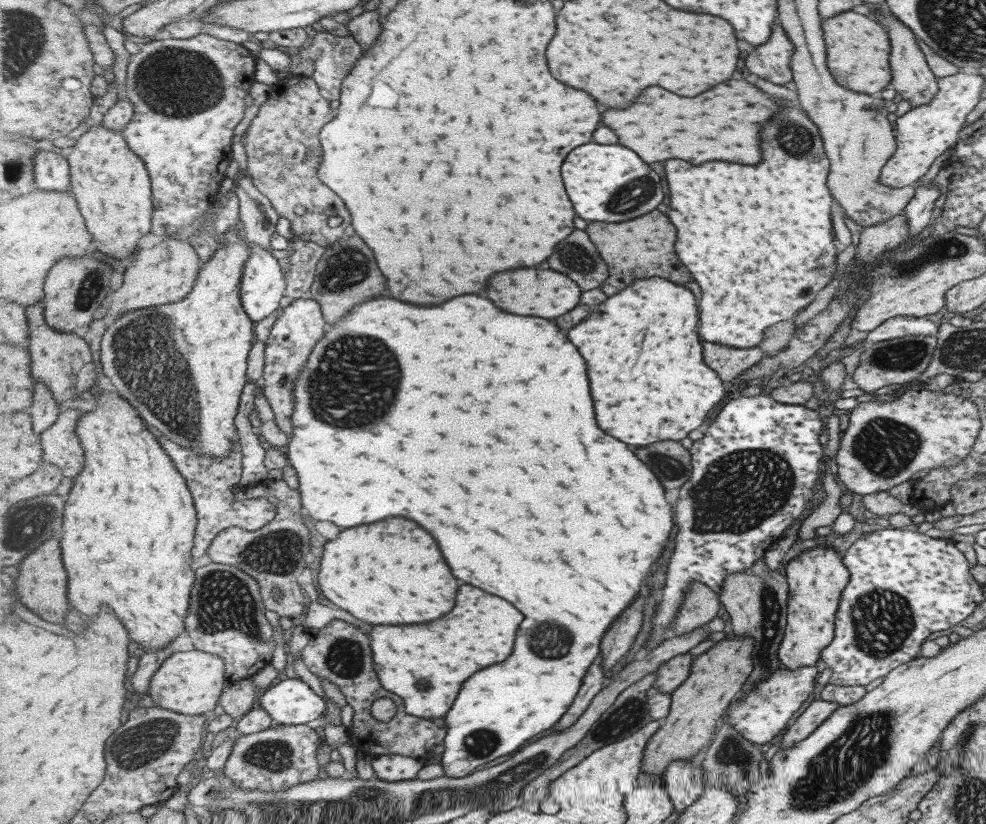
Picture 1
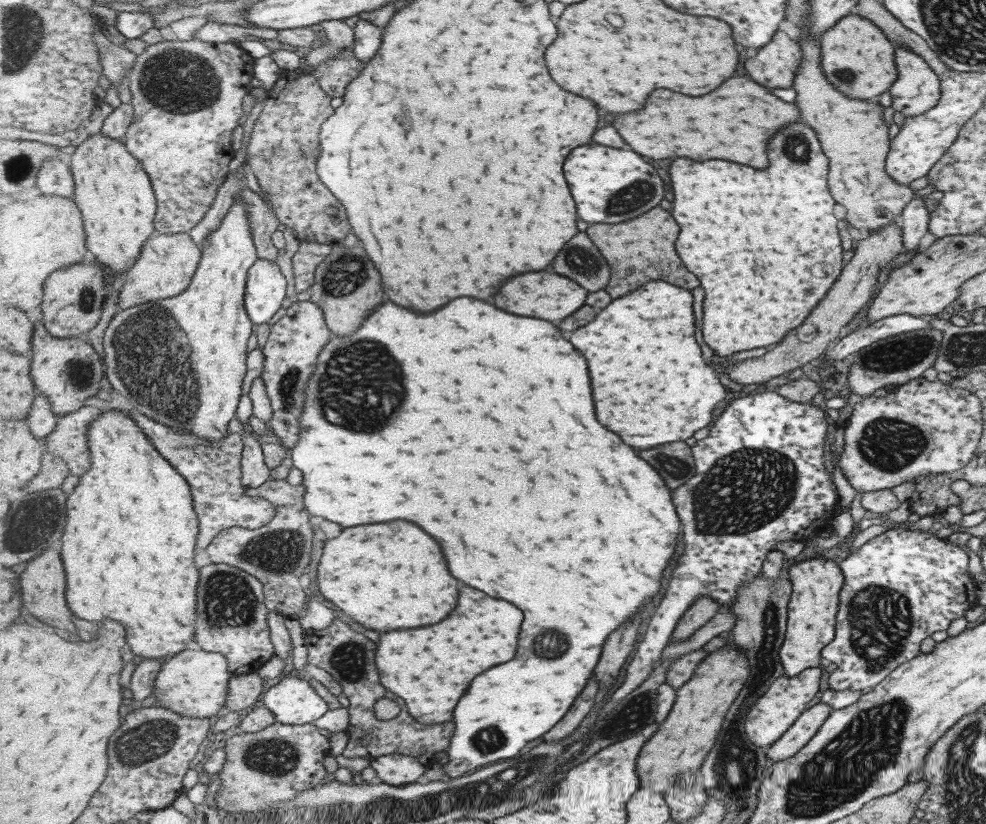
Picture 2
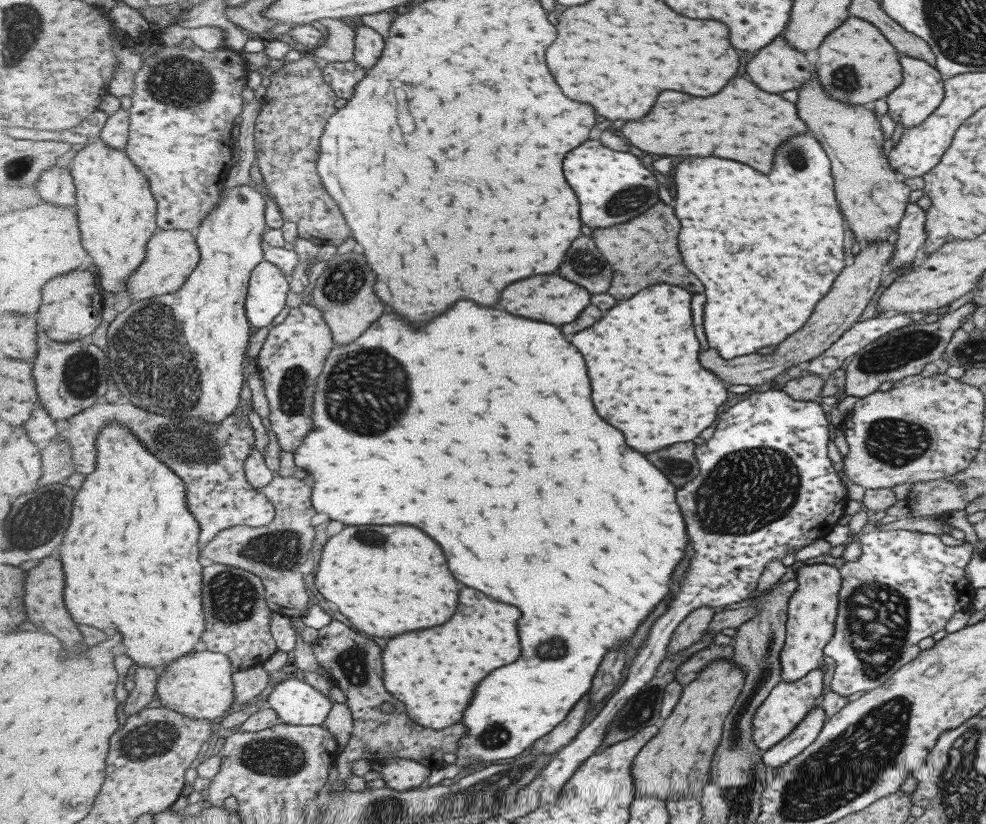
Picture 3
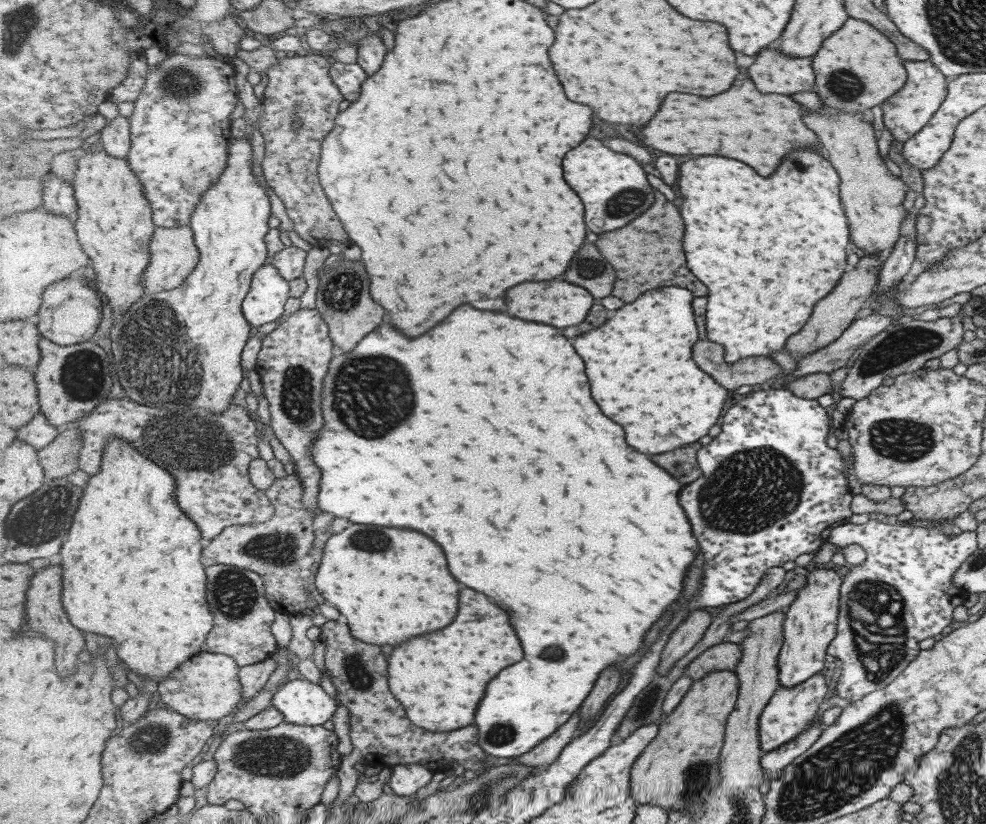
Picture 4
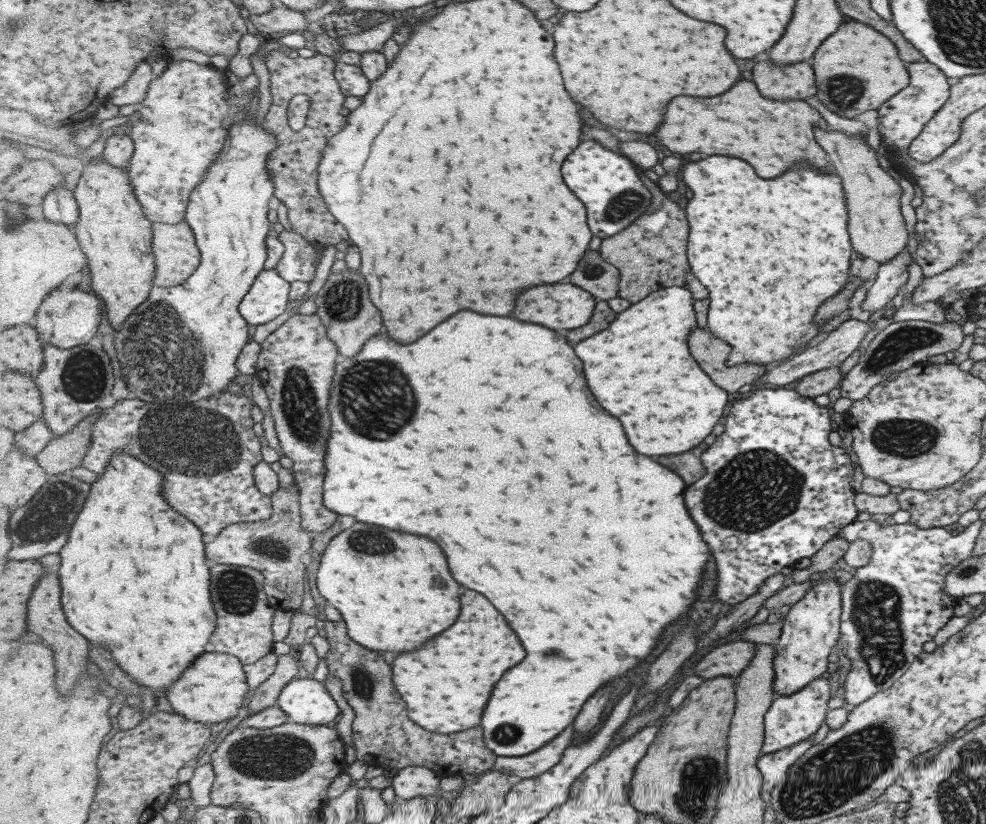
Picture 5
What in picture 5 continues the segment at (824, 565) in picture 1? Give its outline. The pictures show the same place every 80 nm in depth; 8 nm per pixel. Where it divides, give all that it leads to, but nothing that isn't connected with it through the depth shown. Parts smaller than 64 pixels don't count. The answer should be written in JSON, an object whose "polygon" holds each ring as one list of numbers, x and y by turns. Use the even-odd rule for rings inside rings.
{"polygon":[[819,578,803,596,788,608,775,640,773,667,774,694,790,695,827,672,827,655,832,652,839,636,840,585,835,579]]}

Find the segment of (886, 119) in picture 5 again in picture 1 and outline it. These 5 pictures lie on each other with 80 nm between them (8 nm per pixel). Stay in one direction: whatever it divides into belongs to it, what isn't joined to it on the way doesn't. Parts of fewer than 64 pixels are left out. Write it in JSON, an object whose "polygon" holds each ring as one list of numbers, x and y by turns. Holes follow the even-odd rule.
{"polygon":[[877,14,875,16,876,22,882,24,886,28,888,34,888,41,890,44,890,53,888,58,891,80,889,87,892,87,897,94,900,94,903,99,909,102,910,108,927,104,928,100,931,100,932,96,935,96,937,90,936,77,927,66,924,59,924,54,918,47,917,39,911,32,910,28,907,28,900,20,895,19,895,16,891,14]]}

